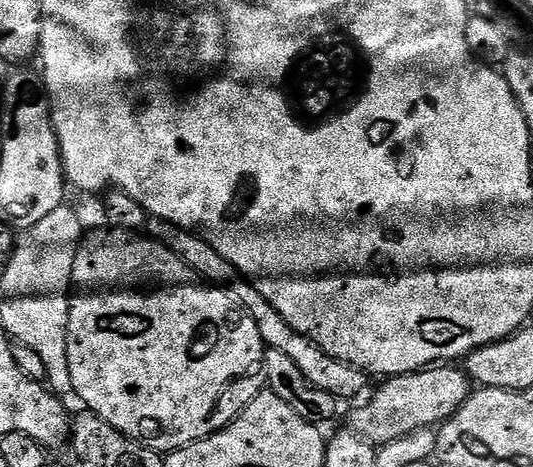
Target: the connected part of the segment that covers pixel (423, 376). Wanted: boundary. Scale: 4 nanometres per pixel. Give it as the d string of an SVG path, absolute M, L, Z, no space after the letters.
M428 366L417 372L408 372L406 376L392 376L384 379L383 384L371 396L371 401L355 416L354 431L376 446L392 444L403 436L410 436L419 428L439 426L451 419L467 401L473 384L466 371L455 369L455 366Z

